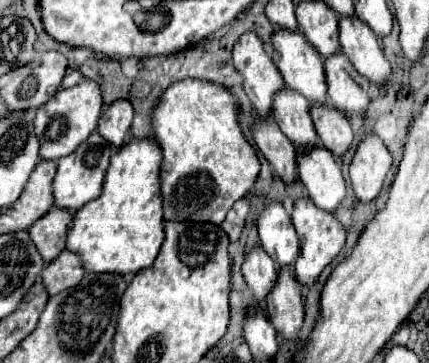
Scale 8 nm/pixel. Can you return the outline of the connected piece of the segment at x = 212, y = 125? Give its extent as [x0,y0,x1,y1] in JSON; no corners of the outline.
[151,78,259,224]

